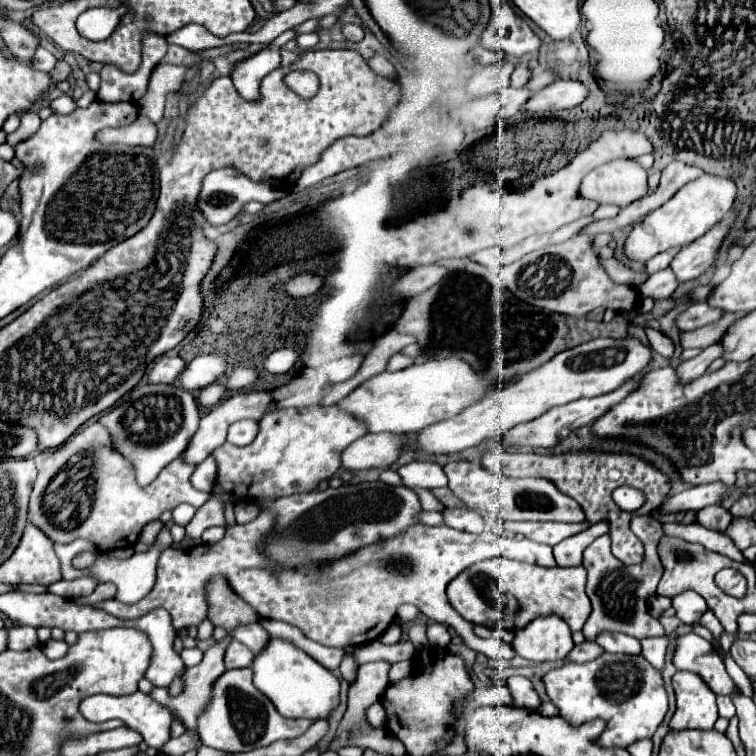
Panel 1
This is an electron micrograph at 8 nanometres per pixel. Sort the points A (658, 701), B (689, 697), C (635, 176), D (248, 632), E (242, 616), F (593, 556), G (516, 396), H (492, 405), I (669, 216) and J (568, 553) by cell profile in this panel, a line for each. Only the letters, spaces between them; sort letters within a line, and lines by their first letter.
A
B
C
D
E
F
G H
I
J

